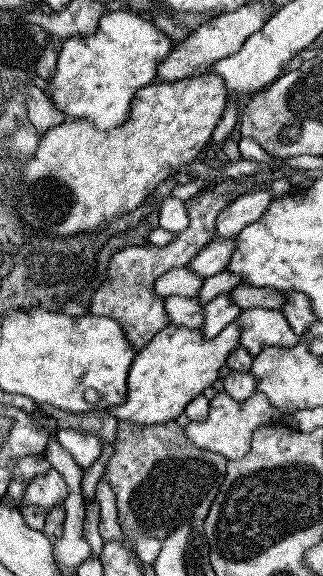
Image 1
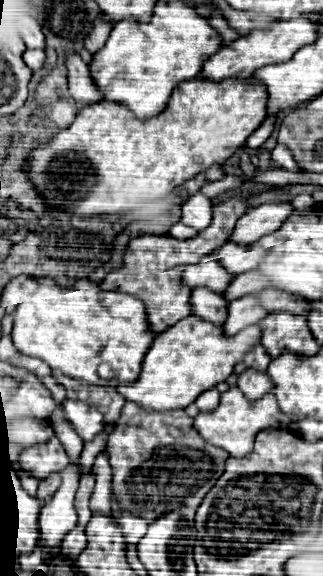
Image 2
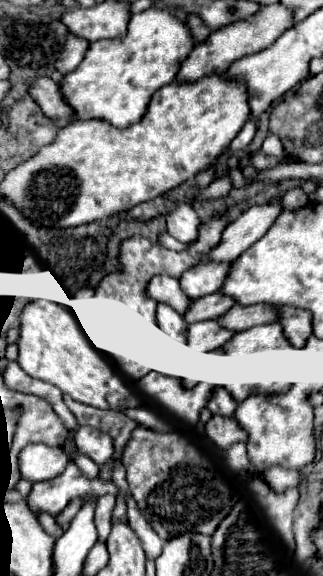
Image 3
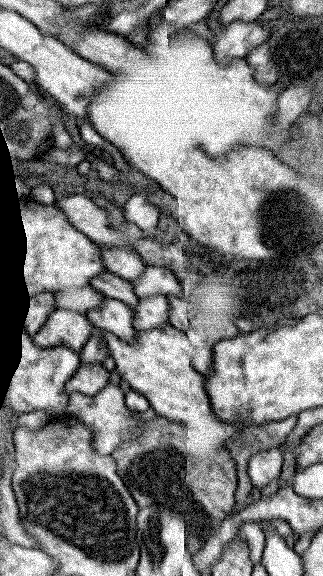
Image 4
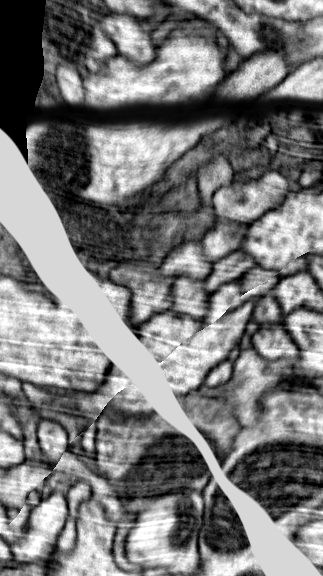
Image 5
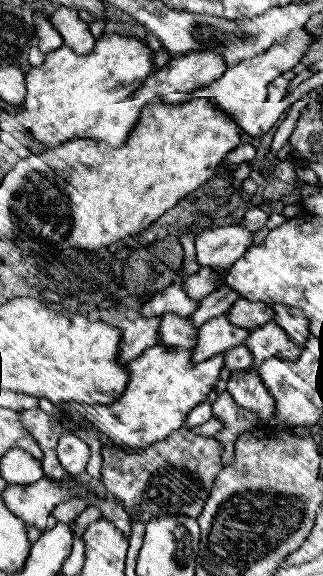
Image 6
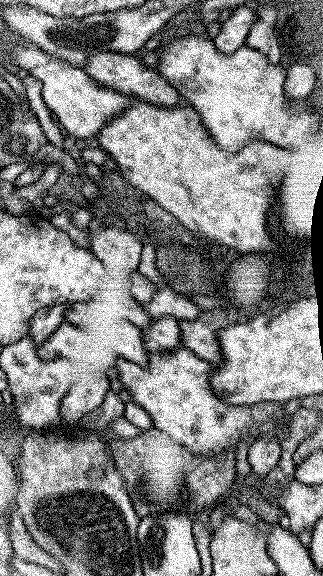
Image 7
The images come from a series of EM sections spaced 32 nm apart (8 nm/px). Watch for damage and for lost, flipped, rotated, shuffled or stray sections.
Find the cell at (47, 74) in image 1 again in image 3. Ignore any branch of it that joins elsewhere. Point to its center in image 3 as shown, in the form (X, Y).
(70, 60)

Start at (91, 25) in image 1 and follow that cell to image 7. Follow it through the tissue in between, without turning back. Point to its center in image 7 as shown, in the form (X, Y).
(232, 36)

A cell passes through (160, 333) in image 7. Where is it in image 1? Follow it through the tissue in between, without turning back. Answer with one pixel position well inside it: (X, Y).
(181, 311)

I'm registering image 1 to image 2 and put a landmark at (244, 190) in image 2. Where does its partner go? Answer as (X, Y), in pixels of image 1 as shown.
(217, 186)

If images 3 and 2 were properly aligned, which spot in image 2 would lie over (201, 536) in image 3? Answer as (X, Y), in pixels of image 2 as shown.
(188, 507)

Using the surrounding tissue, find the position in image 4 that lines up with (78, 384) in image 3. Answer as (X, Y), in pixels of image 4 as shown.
(280, 402)

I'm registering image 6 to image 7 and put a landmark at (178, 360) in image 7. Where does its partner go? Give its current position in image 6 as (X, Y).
(158, 359)

